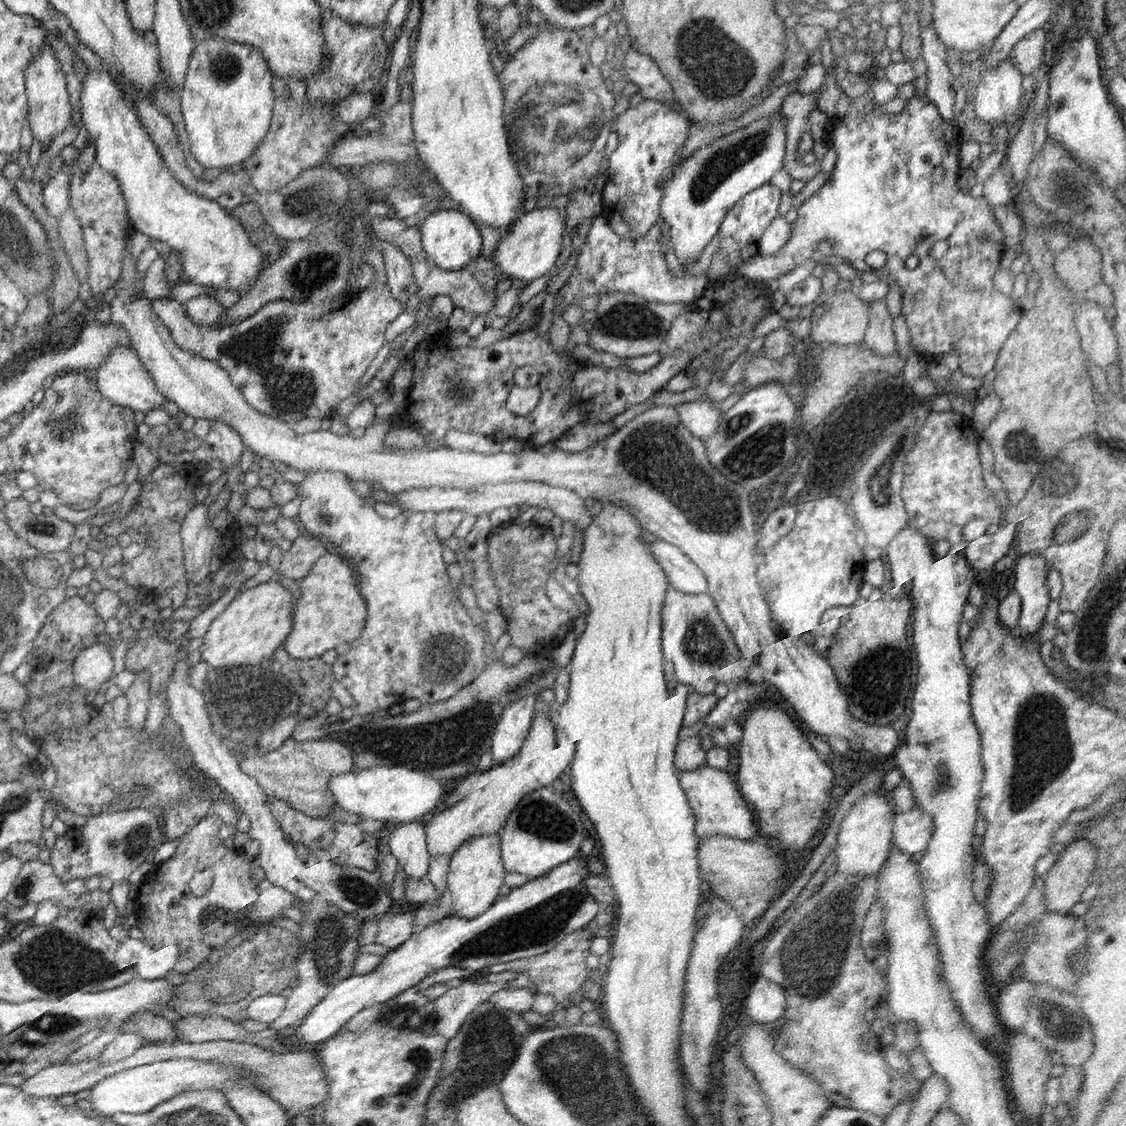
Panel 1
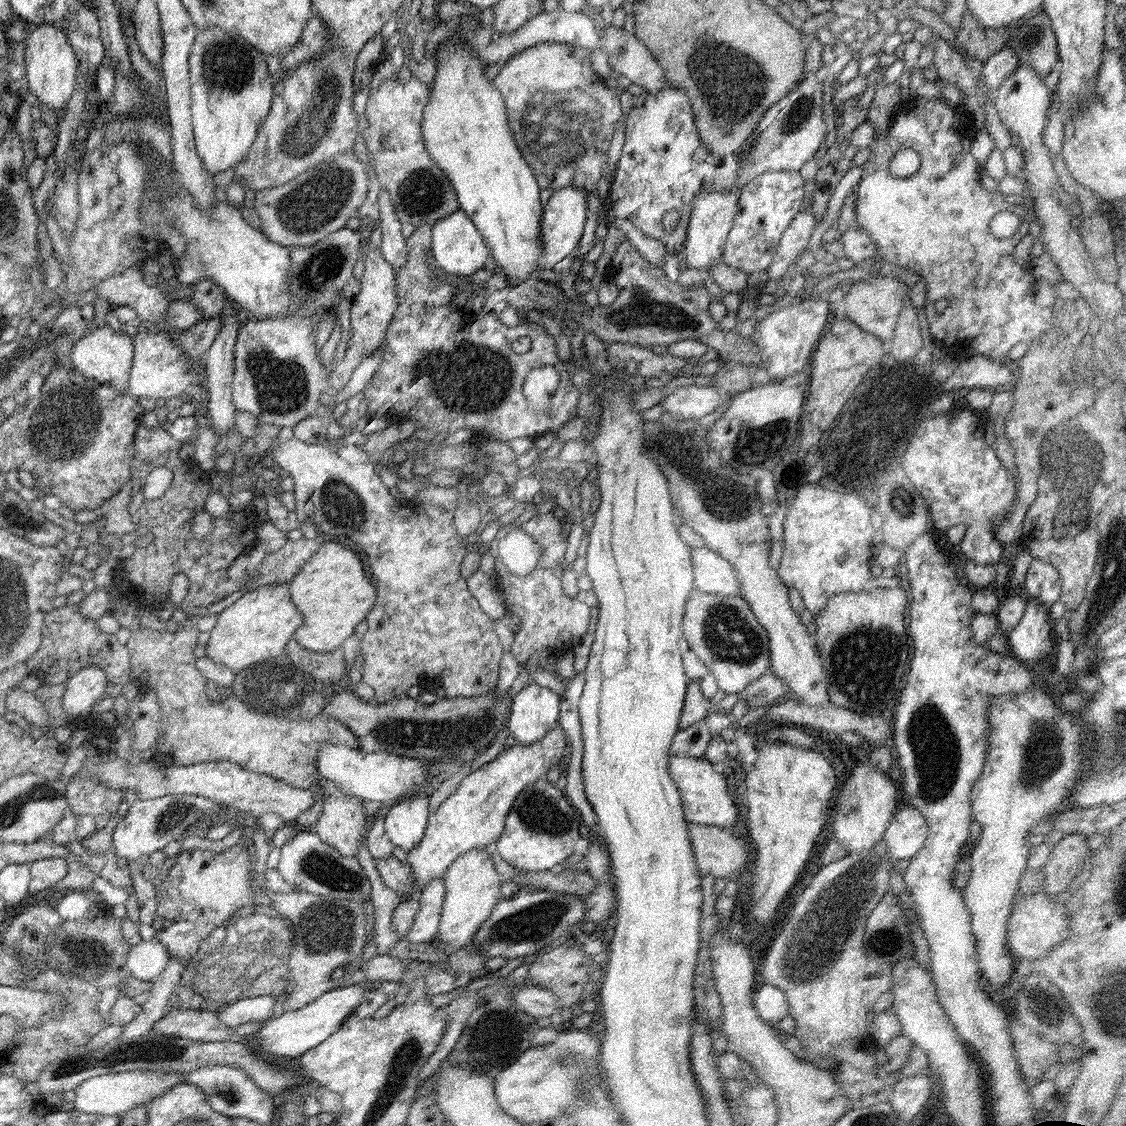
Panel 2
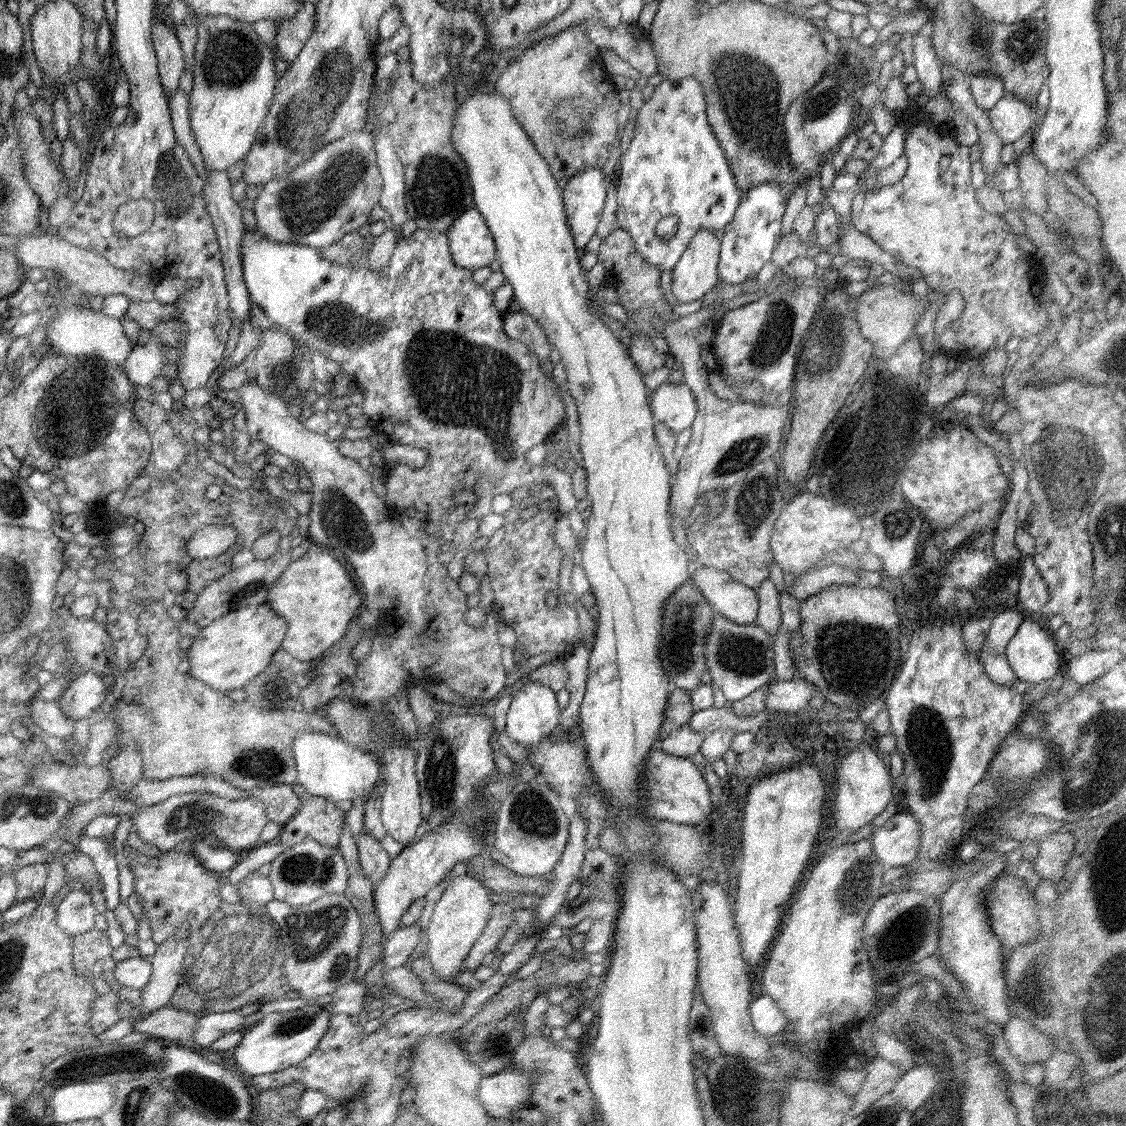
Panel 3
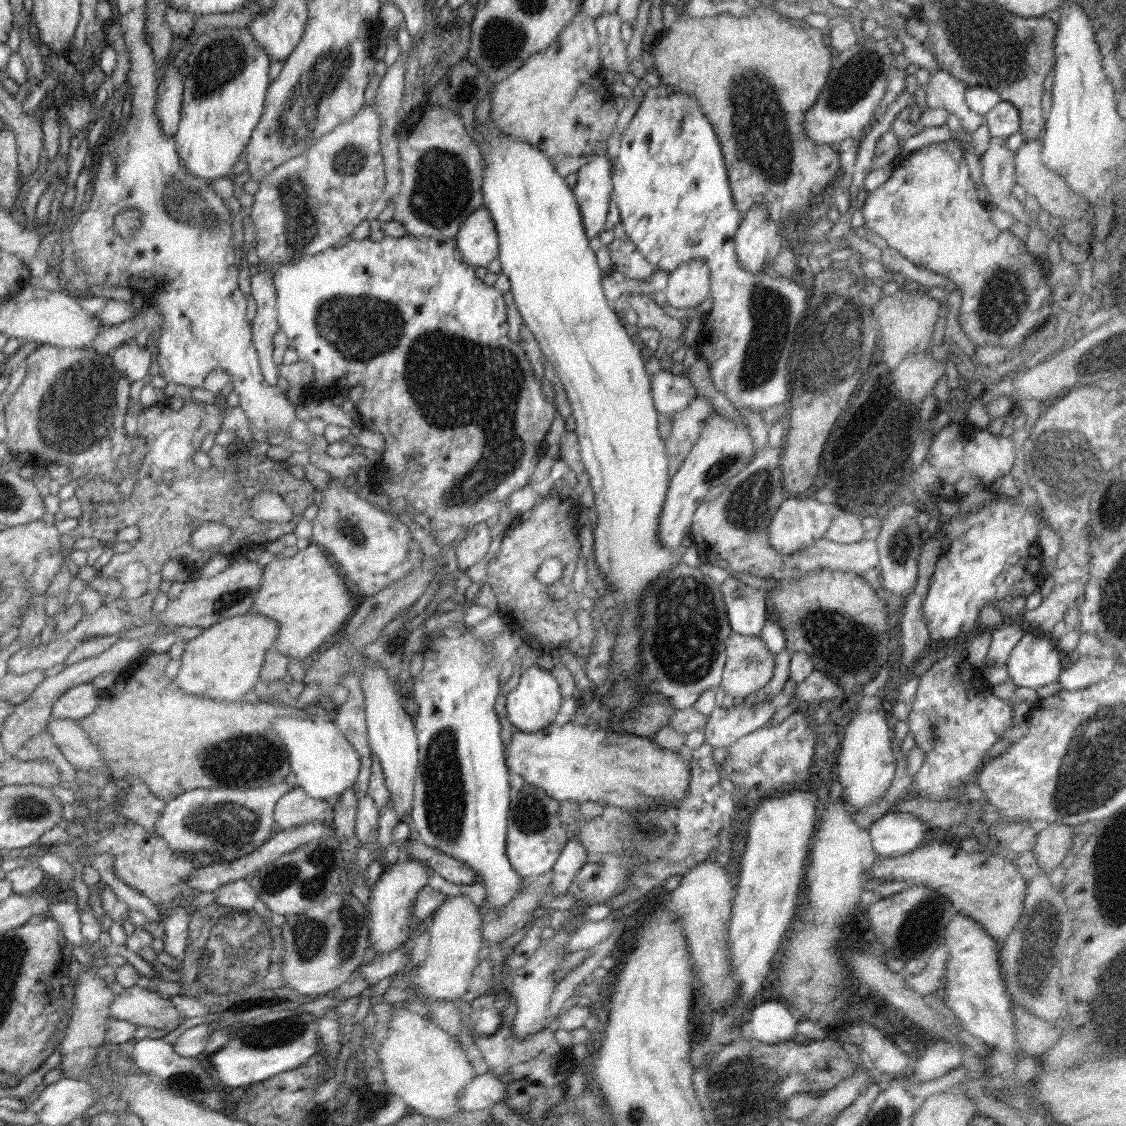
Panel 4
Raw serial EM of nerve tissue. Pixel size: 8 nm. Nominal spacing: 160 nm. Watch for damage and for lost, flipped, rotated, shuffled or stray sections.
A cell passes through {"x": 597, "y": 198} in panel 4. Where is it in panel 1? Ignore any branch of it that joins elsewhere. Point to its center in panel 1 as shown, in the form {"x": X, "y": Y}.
{"x": 529, "y": 250}

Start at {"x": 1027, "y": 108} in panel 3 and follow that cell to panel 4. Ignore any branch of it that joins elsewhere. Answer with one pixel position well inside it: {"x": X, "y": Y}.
{"x": 1004, "y": 121}

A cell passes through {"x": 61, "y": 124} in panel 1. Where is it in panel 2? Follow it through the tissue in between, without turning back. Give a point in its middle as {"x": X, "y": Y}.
{"x": 52, "y": 64}

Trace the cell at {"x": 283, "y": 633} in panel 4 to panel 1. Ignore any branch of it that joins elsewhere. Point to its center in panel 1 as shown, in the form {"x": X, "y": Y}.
{"x": 331, "y": 611}

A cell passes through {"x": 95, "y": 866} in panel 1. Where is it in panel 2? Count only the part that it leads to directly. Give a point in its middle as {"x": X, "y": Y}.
{"x": 149, "y": 826}

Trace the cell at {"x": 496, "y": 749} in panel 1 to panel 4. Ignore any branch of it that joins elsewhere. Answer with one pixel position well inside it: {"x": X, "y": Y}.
{"x": 534, "y": 705}

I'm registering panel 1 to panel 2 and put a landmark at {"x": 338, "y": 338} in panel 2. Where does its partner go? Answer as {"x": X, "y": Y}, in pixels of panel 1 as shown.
{"x": 335, "y": 337}

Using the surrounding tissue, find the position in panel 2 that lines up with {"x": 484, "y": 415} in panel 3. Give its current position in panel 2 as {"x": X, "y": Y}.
{"x": 491, "y": 409}

